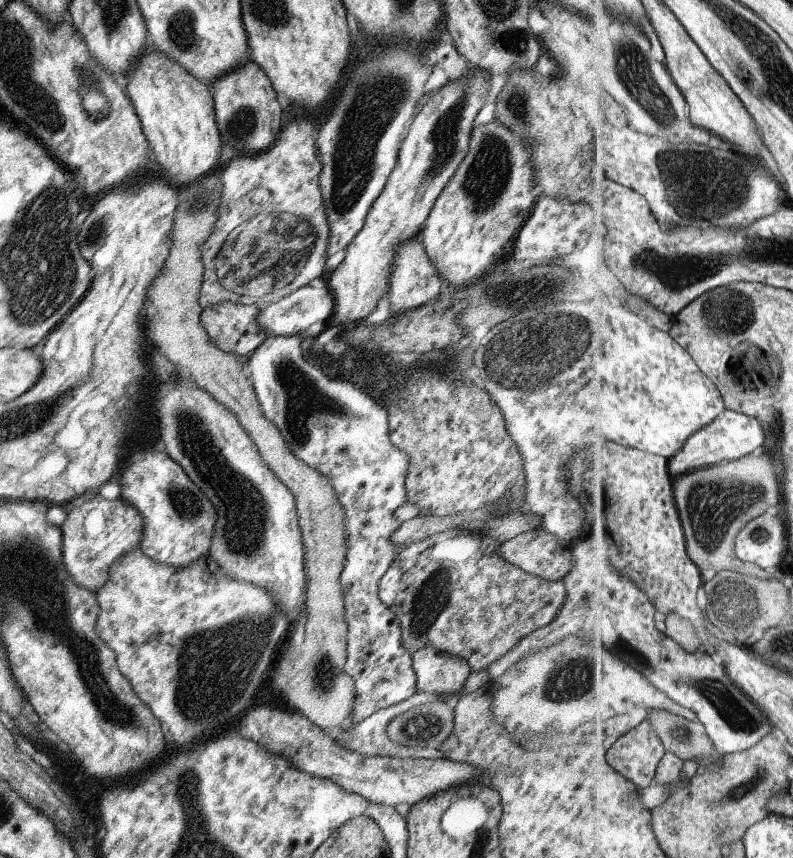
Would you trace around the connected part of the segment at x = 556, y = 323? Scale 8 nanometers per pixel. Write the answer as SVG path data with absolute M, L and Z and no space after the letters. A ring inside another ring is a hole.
M610 300L573 304L571 312L564 302L515 313L493 325L473 346L472 360L481 360L479 364L483 364L477 366L479 380L500 410L504 427L516 444L524 476L527 464L537 466L537 474L543 474L547 464L555 468L589 444L605 444L609 440L670 459L685 448L687 440L728 410L715 382L667 331Z

